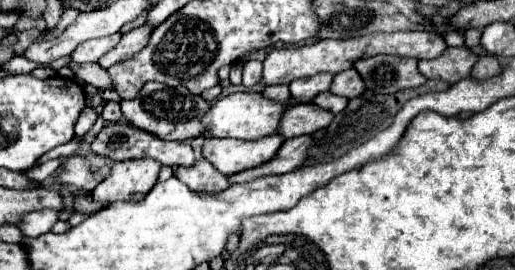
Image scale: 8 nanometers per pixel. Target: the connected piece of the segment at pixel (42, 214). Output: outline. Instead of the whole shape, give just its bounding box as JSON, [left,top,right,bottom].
[19,208,59,238]

